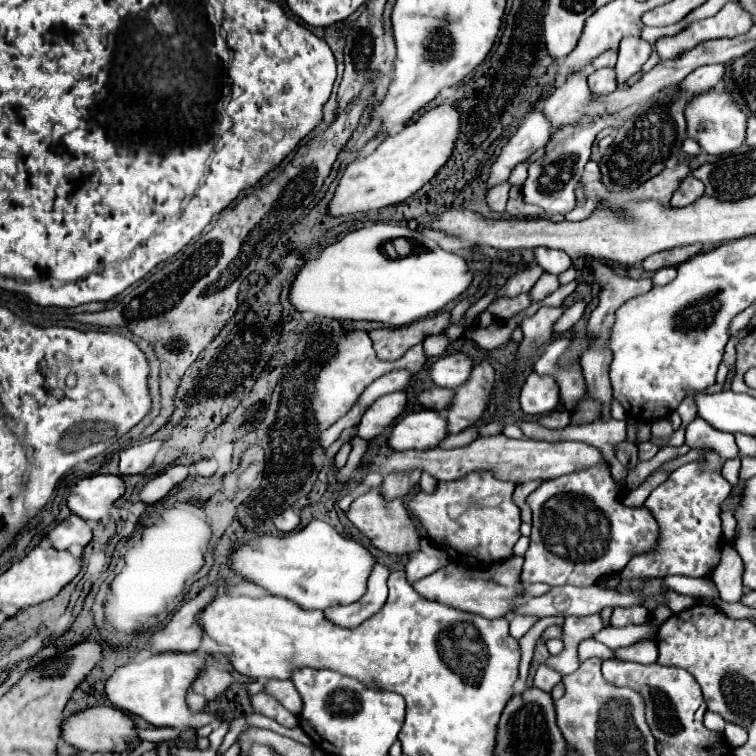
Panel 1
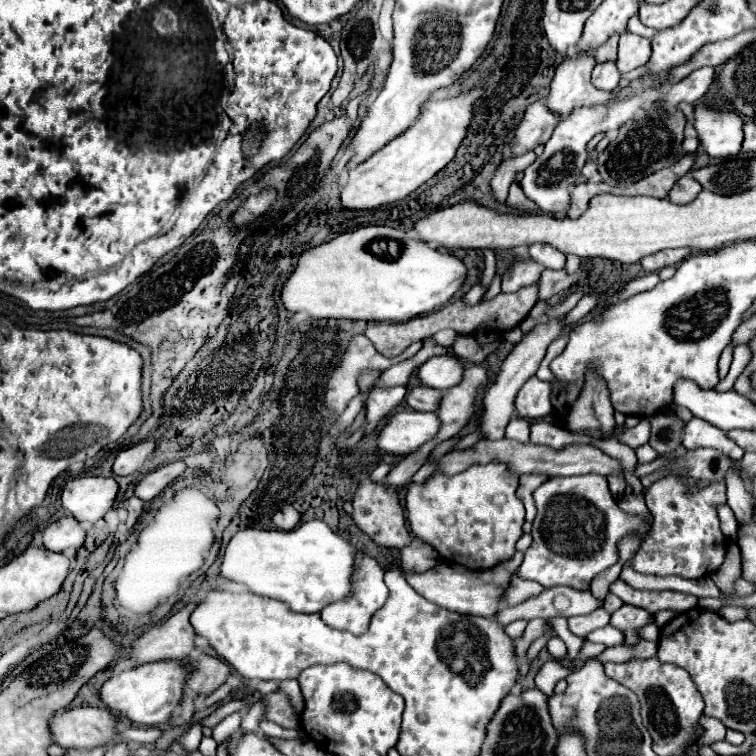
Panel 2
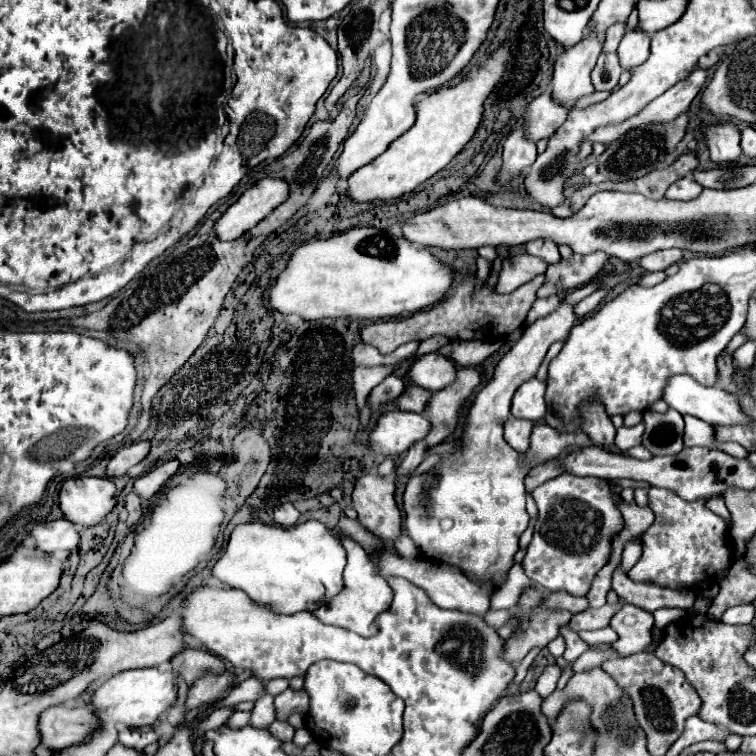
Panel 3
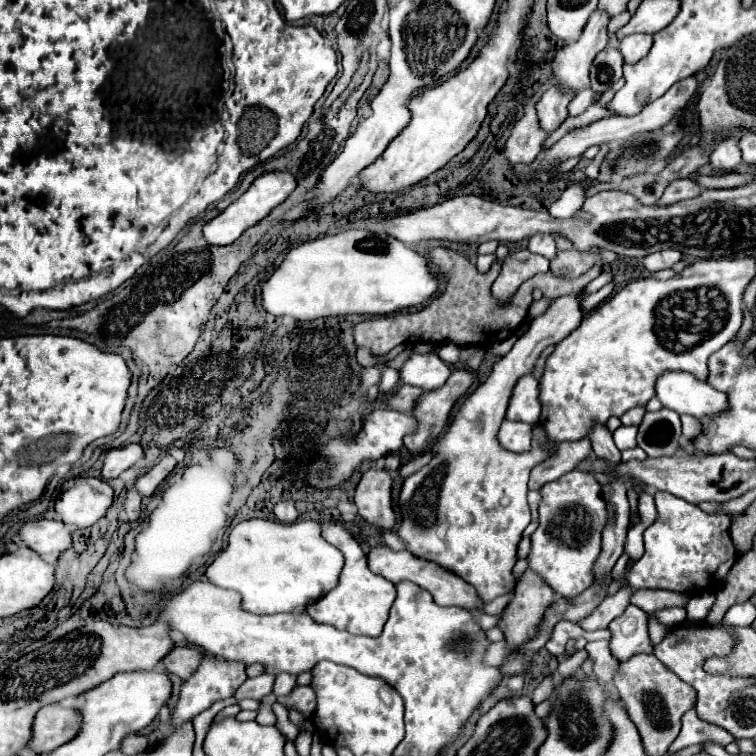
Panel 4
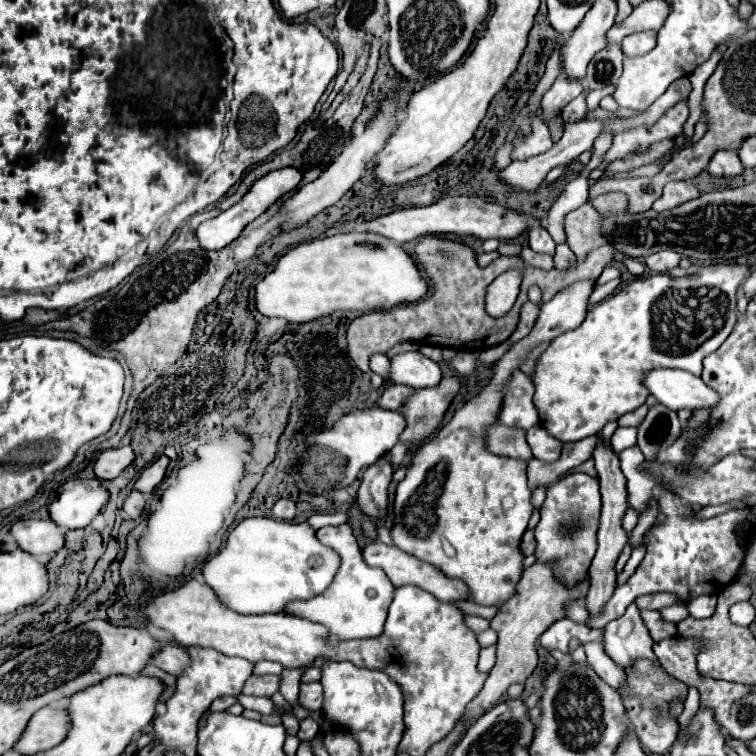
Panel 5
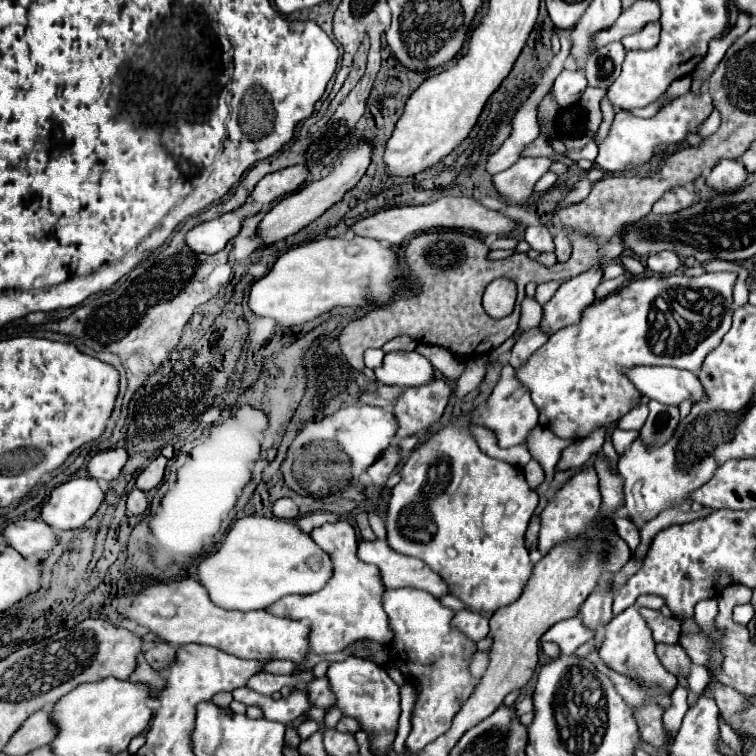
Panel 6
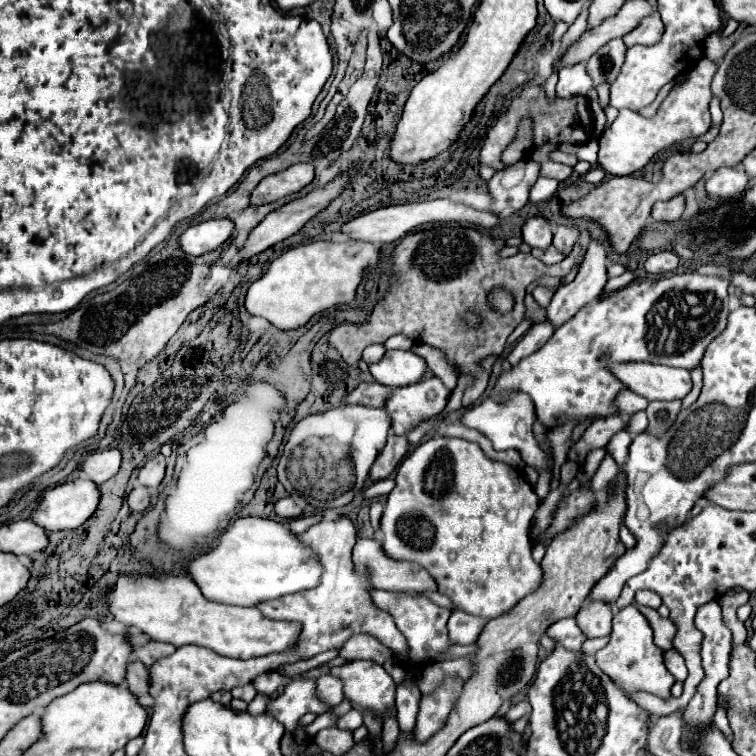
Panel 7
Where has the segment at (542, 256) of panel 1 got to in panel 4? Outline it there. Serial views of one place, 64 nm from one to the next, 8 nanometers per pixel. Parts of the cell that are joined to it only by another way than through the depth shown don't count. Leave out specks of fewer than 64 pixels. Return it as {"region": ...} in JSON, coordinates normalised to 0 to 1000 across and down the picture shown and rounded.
{"region":[[[709,310],[698,317],[698,331],[706,333],[706,336],[714,336],[725,344],[730,344],[735,339],[735,320],[730,312],[720,312],[720,310]]]}

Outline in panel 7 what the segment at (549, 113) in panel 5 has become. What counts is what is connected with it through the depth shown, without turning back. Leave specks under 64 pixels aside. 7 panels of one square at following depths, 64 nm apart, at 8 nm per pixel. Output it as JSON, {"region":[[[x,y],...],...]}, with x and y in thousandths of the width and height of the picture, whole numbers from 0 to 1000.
{"region":[[[765,82],[757,90],[743,90],[738,95],[738,111],[735,111],[738,130],[772,127],[780,116],[783,116],[783,103],[778,101],[772,85]]]}

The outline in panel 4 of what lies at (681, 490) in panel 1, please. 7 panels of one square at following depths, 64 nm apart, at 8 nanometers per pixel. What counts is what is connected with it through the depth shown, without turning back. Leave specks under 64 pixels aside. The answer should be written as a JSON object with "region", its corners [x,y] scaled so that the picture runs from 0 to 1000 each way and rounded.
{"region":[[[868,651],[868,688],[852,701],[852,735],[831,754],[828,765],[833,778],[823,778],[815,788],[804,788],[780,815],[765,823],[772,833],[804,831],[804,825],[825,810],[833,799],[833,786],[847,778],[878,778],[897,783],[921,783],[931,775],[931,767],[958,767],[968,746],[974,743],[974,725],[966,714],[963,680],[934,680],[921,667],[905,664],[884,651]]]}

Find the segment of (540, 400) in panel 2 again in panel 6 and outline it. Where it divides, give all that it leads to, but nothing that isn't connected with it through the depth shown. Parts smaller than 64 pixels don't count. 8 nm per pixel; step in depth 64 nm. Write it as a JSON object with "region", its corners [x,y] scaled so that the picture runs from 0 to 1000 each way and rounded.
{"region":[[[665,484],[664,497],[661,497],[653,519],[648,521],[646,532],[643,532],[640,537],[635,537],[635,540],[624,548],[624,553],[627,553],[630,561],[646,563],[648,569],[656,571],[659,587],[661,587],[664,593],[672,593],[672,590],[683,590],[683,587],[696,585],[698,571],[712,561],[712,542],[709,542],[709,537],[706,537],[704,529],[701,529],[701,519],[698,519],[698,513],[683,500],[680,492],[683,492],[683,489],[680,489],[677,484]]]}

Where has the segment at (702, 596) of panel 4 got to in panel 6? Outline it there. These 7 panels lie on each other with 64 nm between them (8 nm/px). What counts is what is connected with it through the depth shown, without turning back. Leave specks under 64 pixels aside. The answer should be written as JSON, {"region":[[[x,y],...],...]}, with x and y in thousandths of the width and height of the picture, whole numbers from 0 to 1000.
{"region":[[[937,791],[937,794],[926,794],[918,802],[918,817],[926,825],[929,833],[934,833],[939,839],[939,844],[947,849],[952,844],[952,836],[944,836],[944,817],[950,812],[950,799],[947,791]]]}

